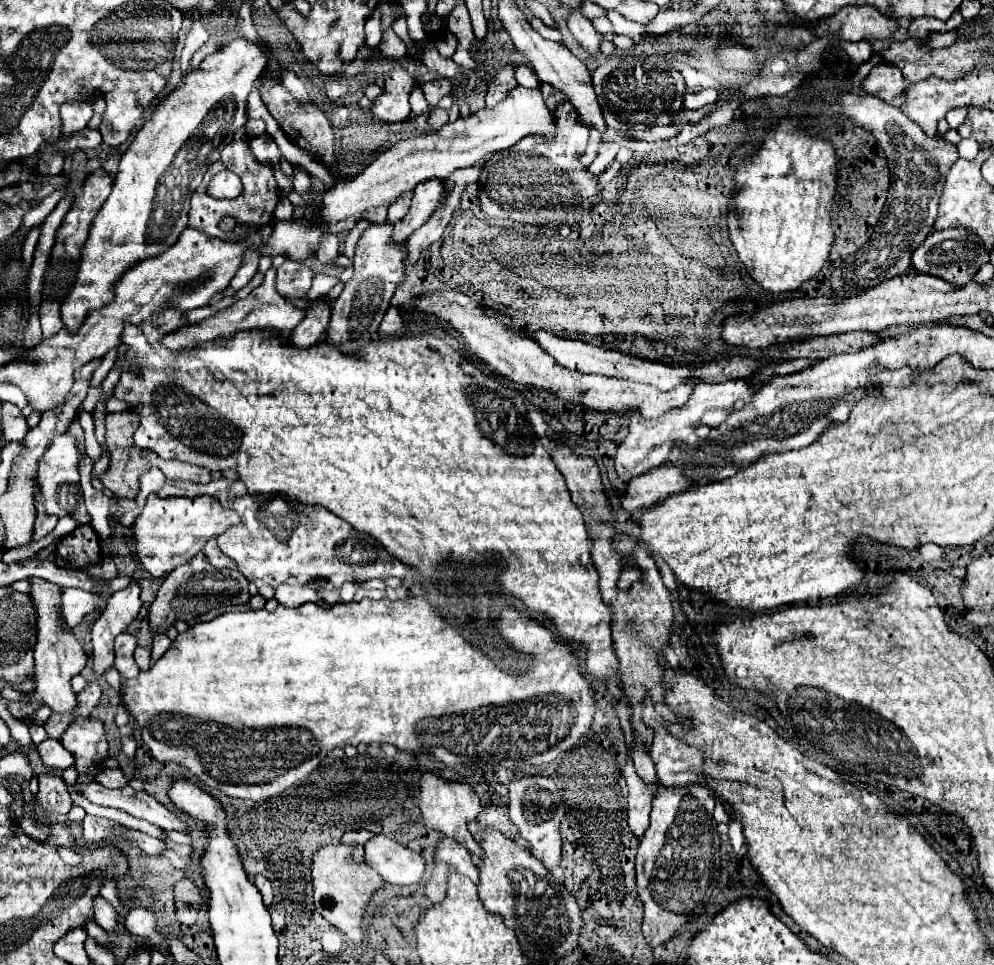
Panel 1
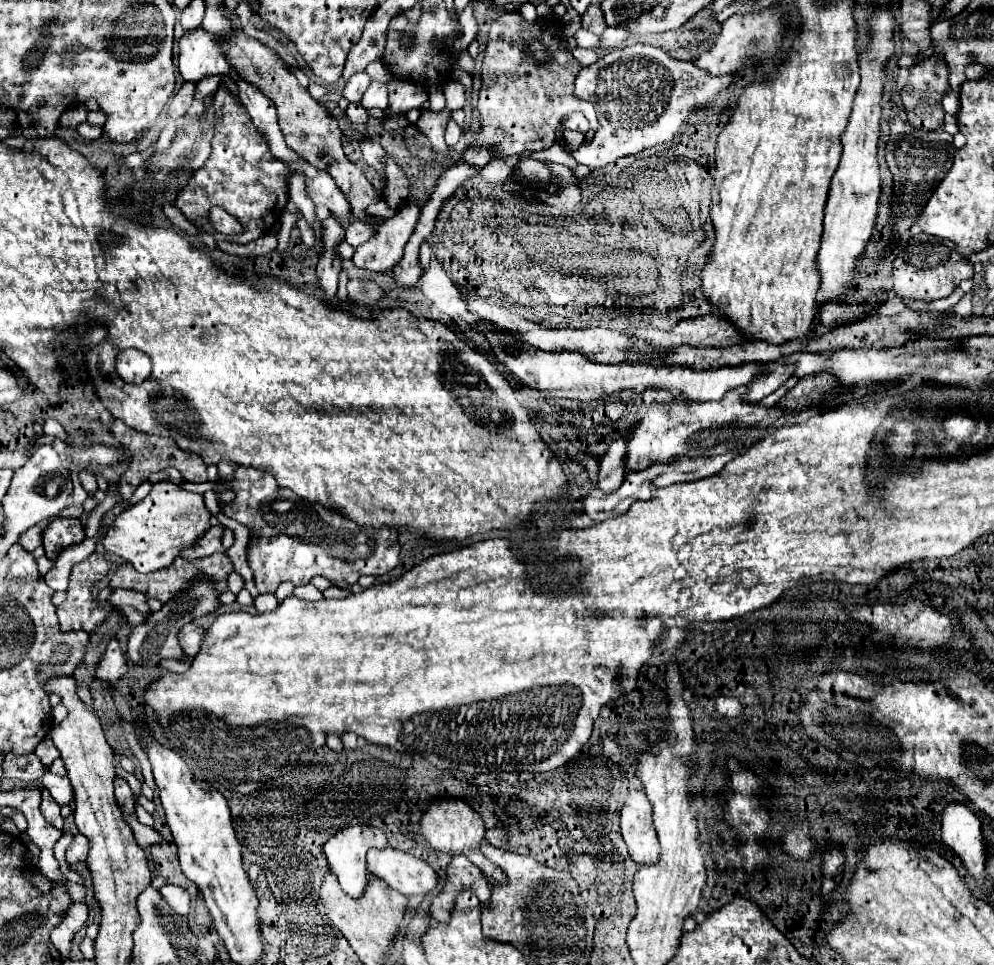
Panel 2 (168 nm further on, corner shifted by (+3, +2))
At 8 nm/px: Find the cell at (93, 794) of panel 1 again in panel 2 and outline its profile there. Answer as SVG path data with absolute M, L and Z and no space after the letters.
M45 773L41 777L41 787L45 787L59 805L71 803L73 787L71 787L71 783L69 783L67 777L59 777L59 775L53 775L53 773Z

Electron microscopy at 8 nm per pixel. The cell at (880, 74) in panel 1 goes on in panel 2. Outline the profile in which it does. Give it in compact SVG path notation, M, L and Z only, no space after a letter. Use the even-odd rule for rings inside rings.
M943 55L927 57L925 61L921 61L919 65L915 65L909 71L909 81L901 89L901 99L903 99L905 113L909 115L907 121L909 121L911 127L917 127L917 129L923 129L923 131L937 131L937 129L943 127L943 115L945 115L945 111L943 111L941 99L943 99L945 93L951 91L947 77L949 77L949 67L947 67ZM907 89L909 89L909 95L913 97L913 103L907 103Z

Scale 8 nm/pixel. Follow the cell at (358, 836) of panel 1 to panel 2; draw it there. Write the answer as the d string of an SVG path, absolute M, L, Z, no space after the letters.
M351 825L351 827L345 827L341 831L337 831L333 837L329 837L323 845L323 853L327 857L327 863L329 863L329 869L337 875L337 881L341 885L341 889L353 897L353 899L361 899L361 895L365 893L365 887L367 887L367 867L365 867L365 855L369 849L377 847L387 847L387 835L383 829L375 827L375 825Z

